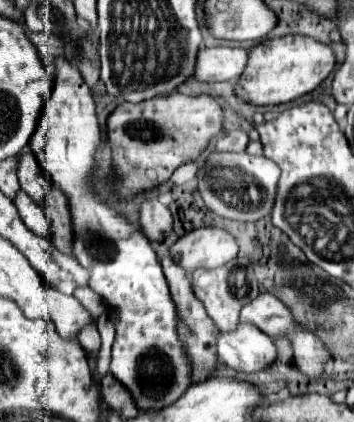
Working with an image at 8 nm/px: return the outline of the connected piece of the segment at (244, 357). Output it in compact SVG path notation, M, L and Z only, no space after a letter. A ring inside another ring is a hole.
M238 323L234 331L218 331L218 359L240 373L258 373L266 369L274 357L274 341L252 323Z

